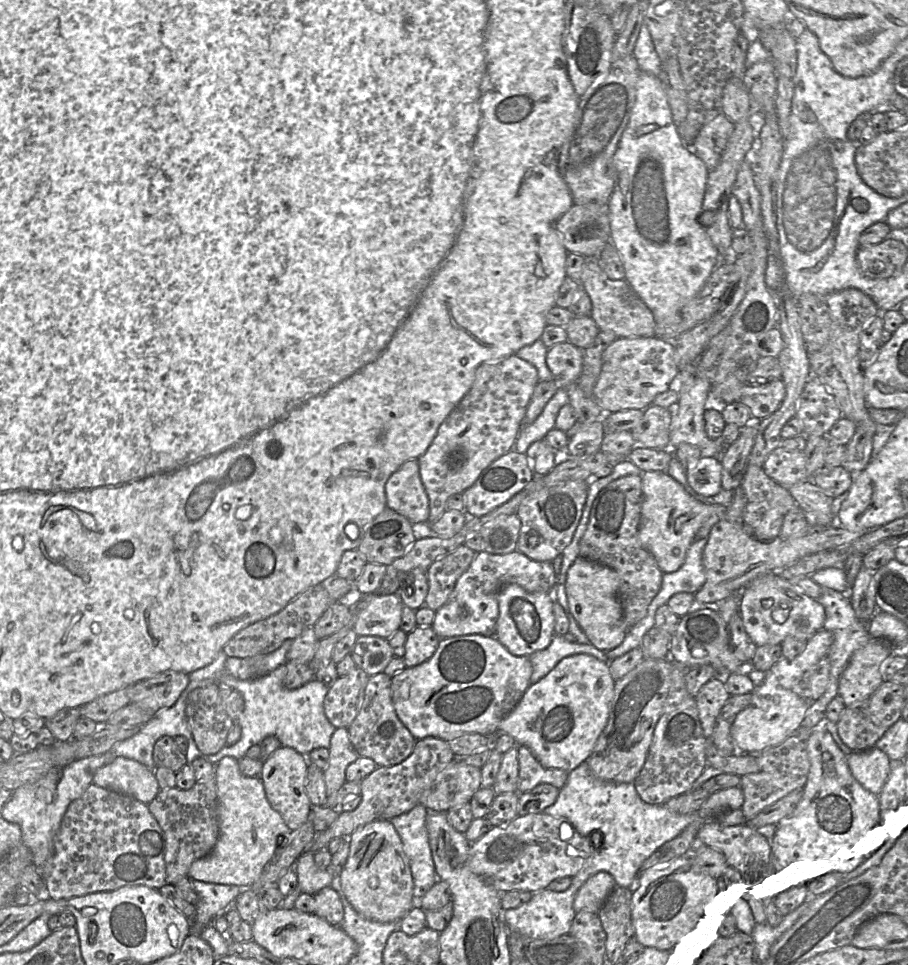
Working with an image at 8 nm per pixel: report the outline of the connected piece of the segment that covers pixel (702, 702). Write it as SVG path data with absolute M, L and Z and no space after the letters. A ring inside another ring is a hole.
M722 677L708 681L697 694L699 718L706 738L712 738L718 716L730 696Z

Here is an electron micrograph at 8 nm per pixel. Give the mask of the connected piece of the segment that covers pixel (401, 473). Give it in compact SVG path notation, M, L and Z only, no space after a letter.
M418 459L404 462L385 484L386 507L405 516L412 524L428 528L429 498L421 480Z

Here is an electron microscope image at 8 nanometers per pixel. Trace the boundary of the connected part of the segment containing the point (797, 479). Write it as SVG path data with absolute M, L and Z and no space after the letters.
M777 448L765 460L764 471L768 477L788 488L809 479L803 451Z

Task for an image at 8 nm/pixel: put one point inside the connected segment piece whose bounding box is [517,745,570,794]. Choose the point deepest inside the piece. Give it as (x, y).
(532, 773)

